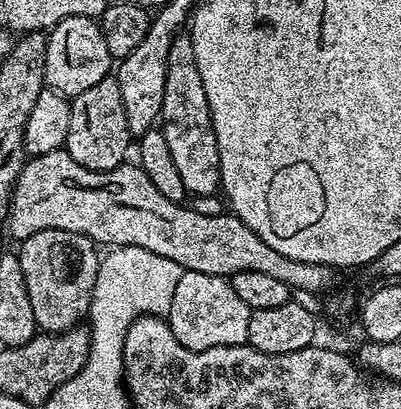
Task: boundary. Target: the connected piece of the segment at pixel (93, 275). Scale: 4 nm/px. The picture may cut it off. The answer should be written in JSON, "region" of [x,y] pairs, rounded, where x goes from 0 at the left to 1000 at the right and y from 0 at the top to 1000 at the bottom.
{"region":[[[100,560],[62,589],[47,592],[45,626],[65,682],[65,711],[75,711],[75,751],[85,751],[92,807],[100,814],[162,814],[170,804],[192,802],[207,787],[200,782],[219,775],[234,692],[244,682],[252,621],[234,592],[214,575],[185,565]]]}

